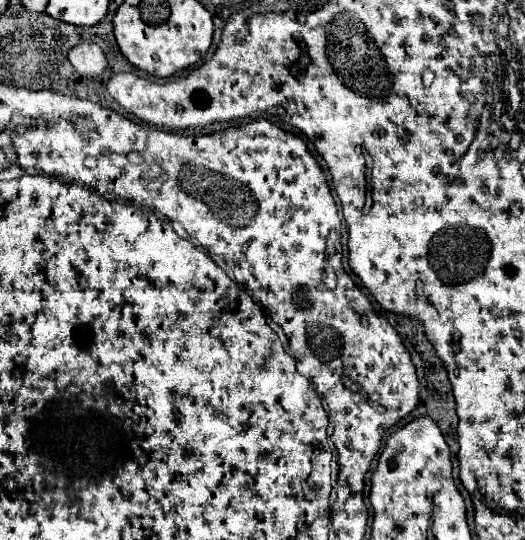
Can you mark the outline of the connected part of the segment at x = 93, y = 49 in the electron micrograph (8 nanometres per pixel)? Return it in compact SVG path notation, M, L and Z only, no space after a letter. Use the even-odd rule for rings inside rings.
M83 42L83 44L77 44L75 48L71 48L69 62L73 64L73 68L79 74L91 76L91 78L103 74L105 68L107 68L103 50L97 44L91 44L91 42Z

